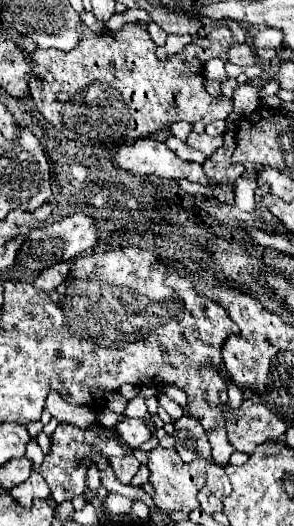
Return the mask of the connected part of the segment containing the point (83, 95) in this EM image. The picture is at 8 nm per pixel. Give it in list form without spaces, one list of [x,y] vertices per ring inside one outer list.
[[[227,22],[225,26],[213,28],[209,36],[197,38],[197,42],[191,42],[181,54],[175,54],[167,62],[155,58],[157,46],[151,40],[149,32],[145,32],[139,24],[127,24],[113,34],[101,36],[93,34],[87,26],[81,26],[81,30],[83,40],[69,52],[49,48],[35,50],[31,54],[35,60],[35,68],[33,80],[29,82],[29,94],[35,100],[39,112],[47,118],[47,122],[53,124],[65,138],[77,140],[93,148],[115,148],[139,138],[147,138],[149,134],[155,134],[181,120],[209,124],[213,120],[225,120],[233,112],[233,104],[229,98],[207,96],[203,88],[203,64],[209,58],[221,58],[223,62],[227,62],[227,50],[233,44],[245,42],[245,30],[237,22]]]

